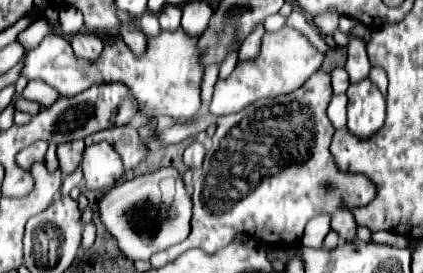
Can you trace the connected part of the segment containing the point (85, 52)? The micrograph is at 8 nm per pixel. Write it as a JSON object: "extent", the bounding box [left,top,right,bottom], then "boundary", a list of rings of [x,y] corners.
{"extent":[69,32,105,62],"boundary":[[[81,32],[81,34],[75,34],[69,38],[77,58],[83,58],[83,60],[89,60],[89,62],[95,62],[99,56],[101,56],[101,50],[105,48],[103,40],[91,32]]]}

